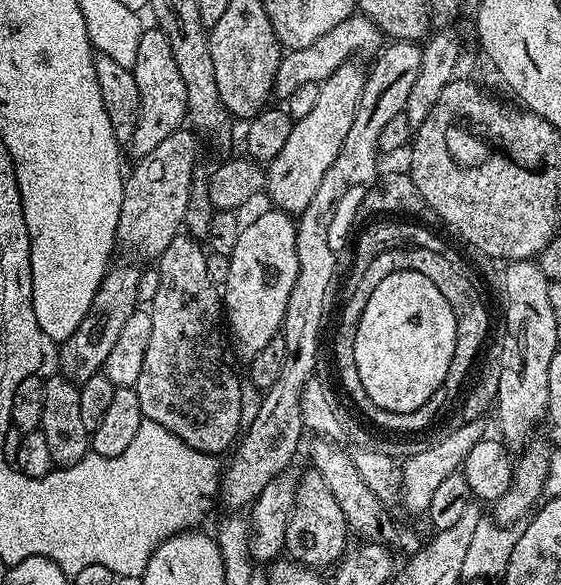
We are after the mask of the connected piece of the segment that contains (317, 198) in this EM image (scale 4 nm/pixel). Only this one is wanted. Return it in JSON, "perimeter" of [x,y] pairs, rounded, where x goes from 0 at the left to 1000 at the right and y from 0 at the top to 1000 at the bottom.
{"perimeter":[[[586,294],[586,304],[572,301],[572,316],[551,350],[542,356],[526,383],[526,429],[529,431],[529,479],[522,484],[522,499],[515,499],[515,520],[508,526],[501,576],[508,588],[508,629],[501,629],[501,643],[478,667],[467,668],[463,696],[456,715],[437,728],[422,764],[410,778],[412,791],[403,791],[394,810],[394,858],[405,865],[442,867],[480,827],[480,821],[497,815],[497,809],[520,795],[526,774],[533,769],[533,754],[544,747],[537,718],[537,670],[544,656],[563,638],[561,624],[569,619],[569,562],[576,557],[576,542],[583,537],[583,508],[590,503],[590,487],[597,482],[597,427],[590,422],[590,385],[597,379],[597,350],[617,340],[622,328],[608,321],[608,308],[594,308],[597,294]]]}

